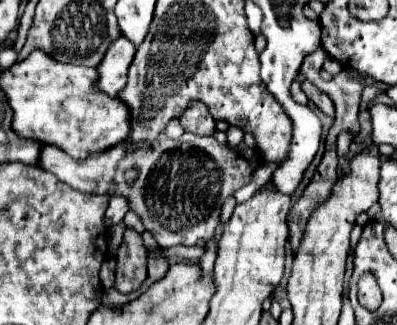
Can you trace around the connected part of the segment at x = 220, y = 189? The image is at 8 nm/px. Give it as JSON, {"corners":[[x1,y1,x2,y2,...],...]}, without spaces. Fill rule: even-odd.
{"corners":[[183,133,179,139,169,139,167,135,159,135,153,141,125,141,105,153,95,153,89,161,75,161,65,151,43,145,39,167,57,175,63,183,71,185,83,193,99,193,99,195,121,195,129,201,129,209,135,211,145,229,155,237,155,241,167,249,175,245,195,245,199,239,209,241,219,223,219,213,223,201,251,181,255,169,261,165,261,157,255,149,245,147,243,143,237,147,219,145,213,135,197,137,195,133]]}

